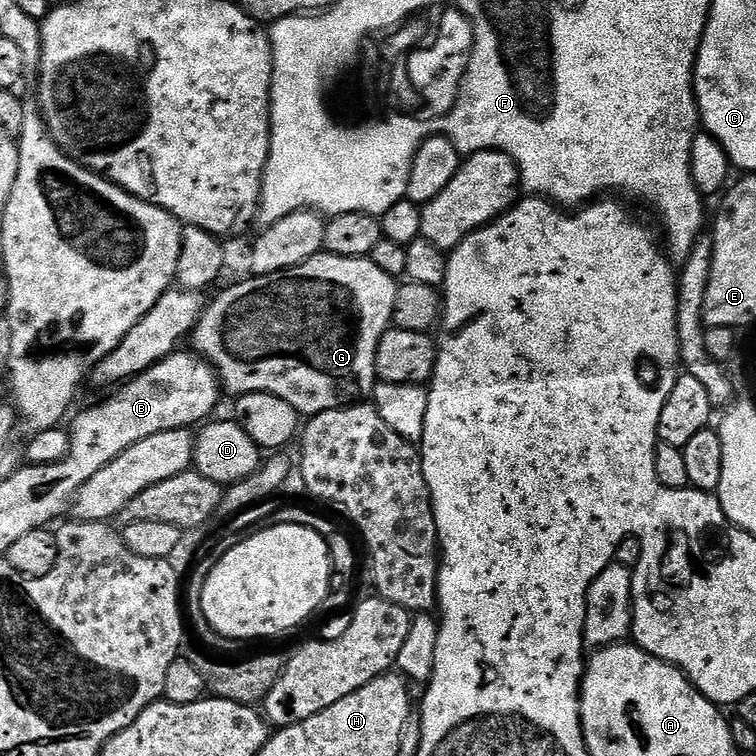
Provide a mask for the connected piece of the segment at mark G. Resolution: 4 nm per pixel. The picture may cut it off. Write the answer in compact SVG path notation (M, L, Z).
M324 250L321 251L320 255L314 256L311 260L302 262L293 268L287 268L269 276L252 276L247 279L220 293L213 304L211 301L205 307L203 322L197 324L190 337L191 351L212 362L213 368L220 373L220 383L225 393L233 392L233 397L239 398L251 392L269 392L286 402L290 402L290 406L294 406L294 410L304 418L317 416L326 410L346 408L357 402L367 401L371 397L372 391L375 390L378 383L376 375L378 342L392 324L394 302L398 298L397 277L386 274L386 270L382 270L382 266L375 264L371 258L335 256L333 252Z

